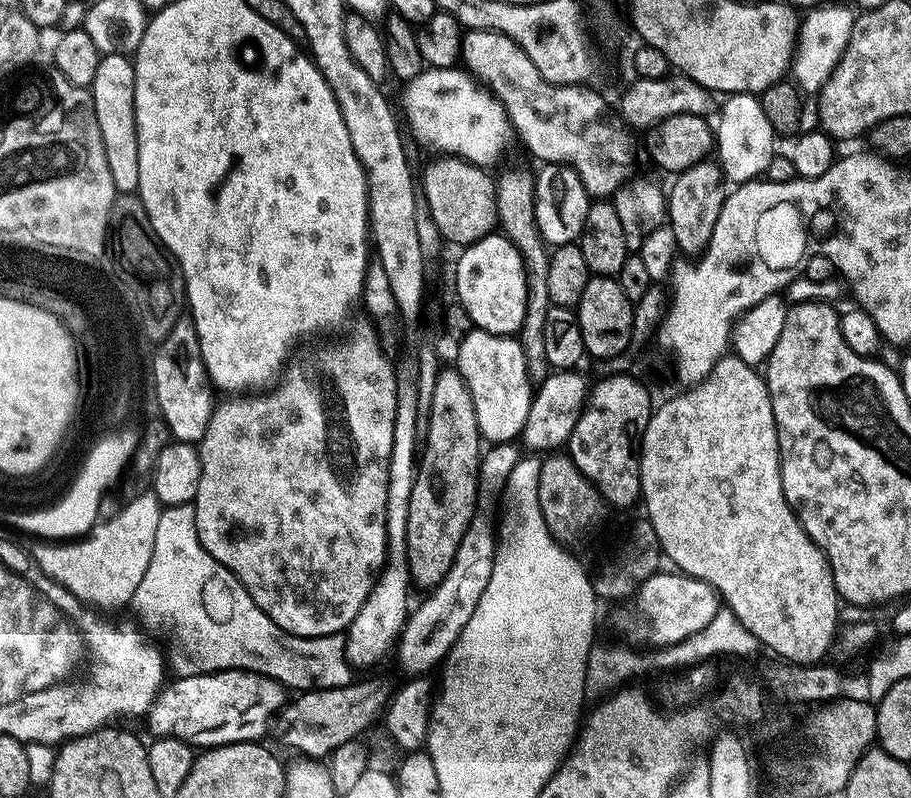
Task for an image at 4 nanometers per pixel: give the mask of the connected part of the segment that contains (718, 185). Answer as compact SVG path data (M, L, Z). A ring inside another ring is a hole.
M712 160L700 161L679 173L666 198L666 218L674 232L677 249L684 255L699 257L705 251L721 208L728 195L726 179L719 165Z

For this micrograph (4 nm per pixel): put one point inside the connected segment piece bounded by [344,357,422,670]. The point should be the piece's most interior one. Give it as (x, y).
(376, 628)

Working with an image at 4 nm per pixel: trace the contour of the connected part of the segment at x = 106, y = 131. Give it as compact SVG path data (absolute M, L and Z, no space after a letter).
M122 54L101 55L98 71L91 86L94 114L98 118L98 130L102 130L102 146L106 146L106 163L110 166L110 178L114 178L117 193L132 194L138 189L138 126L134 110L134 78L136 65Z

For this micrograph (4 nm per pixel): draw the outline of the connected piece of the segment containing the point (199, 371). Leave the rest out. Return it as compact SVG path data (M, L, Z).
M181 318L177 320L176 325L169 330L168 335L160 341L151 361L151 372L152 380L156 383L156 400L160 403L161 413L159 412L159 415L164 423L168 425L171 439L182 444L196 444L206 434L208 419L212 416L214 385L209 380L208 371L200 357L198 334L196 333L196 327L192 325L191 319Z

